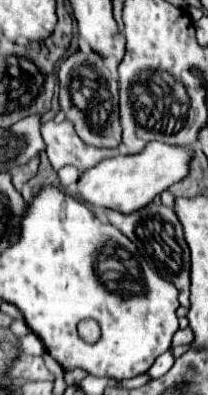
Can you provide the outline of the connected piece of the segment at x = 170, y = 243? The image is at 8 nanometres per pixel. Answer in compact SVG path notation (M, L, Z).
M149 203L147 207L133 211L129 215L123 215L119 211L107 211L105 217L111 225L115 225L123 235L127 235L139 249L141 257L169 283L173 283L179 289L179 303L183 307L189 307L189 267L191 267L191 257L189 257L189 247L183 237L183 227L171 207L159 205L159 203Z

